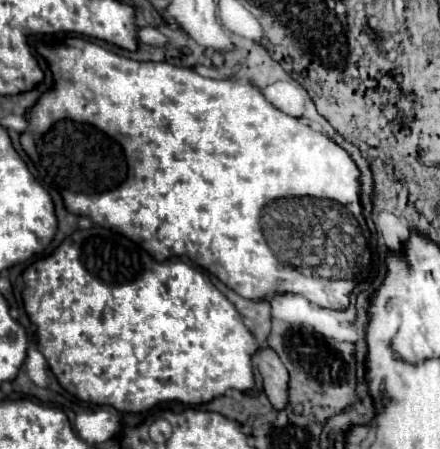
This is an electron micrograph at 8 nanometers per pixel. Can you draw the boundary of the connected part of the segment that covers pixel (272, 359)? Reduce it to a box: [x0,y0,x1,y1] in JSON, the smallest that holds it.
[253,347,289,411]

